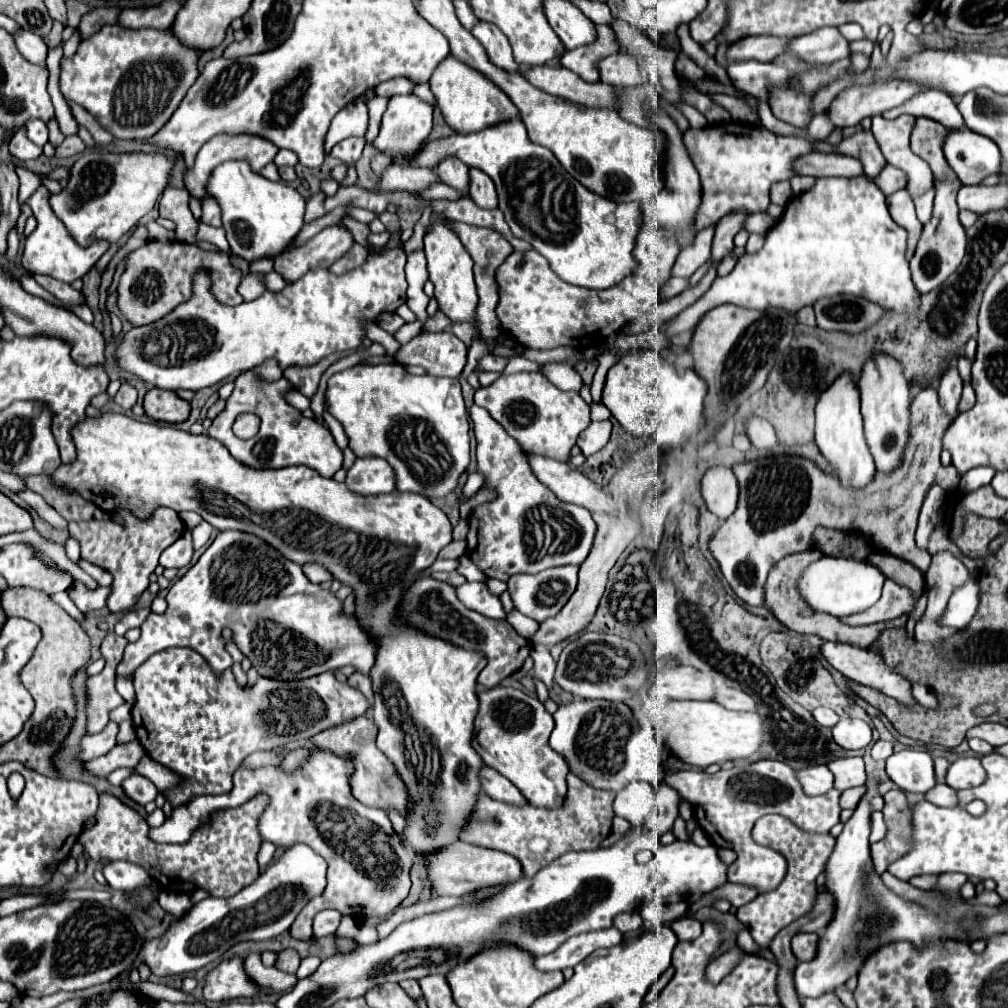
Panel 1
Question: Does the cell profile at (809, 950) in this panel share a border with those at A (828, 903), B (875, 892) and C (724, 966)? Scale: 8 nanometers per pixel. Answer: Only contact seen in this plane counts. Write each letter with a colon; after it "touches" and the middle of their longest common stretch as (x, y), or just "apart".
A: touches (808, 931)
B: touches (816, 952)
C: apart

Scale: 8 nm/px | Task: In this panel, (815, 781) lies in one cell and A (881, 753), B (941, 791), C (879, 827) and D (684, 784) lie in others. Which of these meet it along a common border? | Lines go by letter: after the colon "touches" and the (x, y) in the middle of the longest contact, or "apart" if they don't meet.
A: apart
B: apart
C: apart
D: touches (804, 790)

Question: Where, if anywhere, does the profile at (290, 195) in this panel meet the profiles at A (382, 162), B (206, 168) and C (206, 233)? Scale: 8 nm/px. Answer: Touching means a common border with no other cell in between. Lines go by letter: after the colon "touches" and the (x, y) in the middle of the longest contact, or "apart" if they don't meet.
A: apart
B: touches (228, 160)
C: touches (226, 238)

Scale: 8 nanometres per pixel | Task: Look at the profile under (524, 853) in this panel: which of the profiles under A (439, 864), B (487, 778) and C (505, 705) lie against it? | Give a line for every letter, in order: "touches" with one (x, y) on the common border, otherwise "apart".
A: touches (497, 850)
B: touches (502, 800)
C: touches (554, 807)

